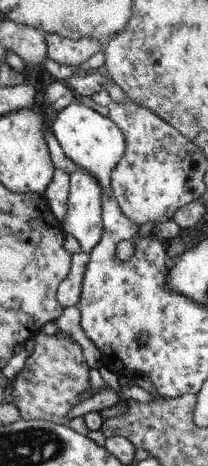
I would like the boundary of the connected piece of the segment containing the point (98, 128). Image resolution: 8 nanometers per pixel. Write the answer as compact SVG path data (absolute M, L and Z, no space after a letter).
M75 101L69 107L54 113L49 126L63 153L75 165L79 165L81 169L85 169L86 172L95 176L101 184L102 191L111 195L111 171L121 161L121 157L125 155L125 149L127 149L123 131L111 119L79 101Z

